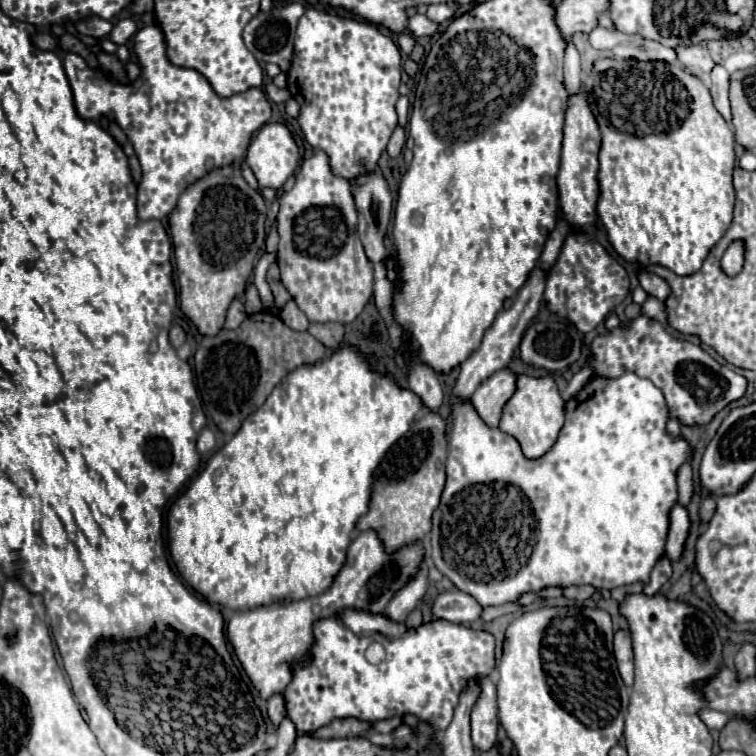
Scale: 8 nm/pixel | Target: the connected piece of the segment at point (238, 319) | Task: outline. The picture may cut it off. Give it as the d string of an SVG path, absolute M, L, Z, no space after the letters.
M234 299L232 303L230 303L230 307L228 307L228 313L226 313L226 329L236 329L242 321L246 319L246 311L244 311L244 305L238 301L238 299Z

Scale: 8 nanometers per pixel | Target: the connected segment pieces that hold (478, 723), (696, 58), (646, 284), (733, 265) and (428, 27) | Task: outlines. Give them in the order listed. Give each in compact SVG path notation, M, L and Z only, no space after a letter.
M482 677L482 695L472 709L472 743L478 751L490 751L496 745L496 685L492 677Z
M694 45L694 47L688 47L688 49L678 47L676 53L678 53L682 65L684 65L684 67L690 67L690 69L700 69L700 71L704 71L704 73L710 73L710 71L714 69L714 65L716 65L716 63L712 61L710 53L708 53L702 45Z
M640 273L640 275L638 275L638 279L640 279L642 289L644 289L648 295L652 295L652 297L660 299L662 303L668 299L670 289L668 289L668 283L666 283L664 279L660 279L660 277L658 277L658 275L654 275L654 273Z
M734 241L728 251L724 253L720 265L728 277L736 277L740 269L744 267L744 255L746 255L746 245L744 241Z
M416 13L414 17L408 19L408 31L414 35L414 37L422 37L422 35L436 35L438 33L438 23L430 21L426 15L420 15Z

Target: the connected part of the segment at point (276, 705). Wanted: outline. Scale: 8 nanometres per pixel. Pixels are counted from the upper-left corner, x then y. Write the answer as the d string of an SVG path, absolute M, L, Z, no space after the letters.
M276 693L268 699L268 715L270 715L270 721L274 723L274 727L278 727L278 723L286 717L286 701L284 701L282 693Z

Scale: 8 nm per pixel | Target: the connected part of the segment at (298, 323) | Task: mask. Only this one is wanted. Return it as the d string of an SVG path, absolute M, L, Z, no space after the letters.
M288 301L288 303L282 307L280 319L282 319L290 329L296 329L296 331L306 331L308 325L310 325L308 317L304 317L304 313L302 313L300 307L296 305L296 301Z

